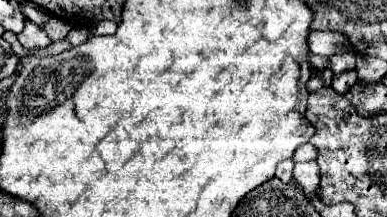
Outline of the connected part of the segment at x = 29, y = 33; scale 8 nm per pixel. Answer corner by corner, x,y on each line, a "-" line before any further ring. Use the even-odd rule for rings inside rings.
31,20
25,22
25,28
23,28
23,32
17,38
19,38
21,46
29,48
29,50
33,50
33,48
45,48
45,46
51,44
51,40
45,34
43,26
39,26
39,24
31,22

